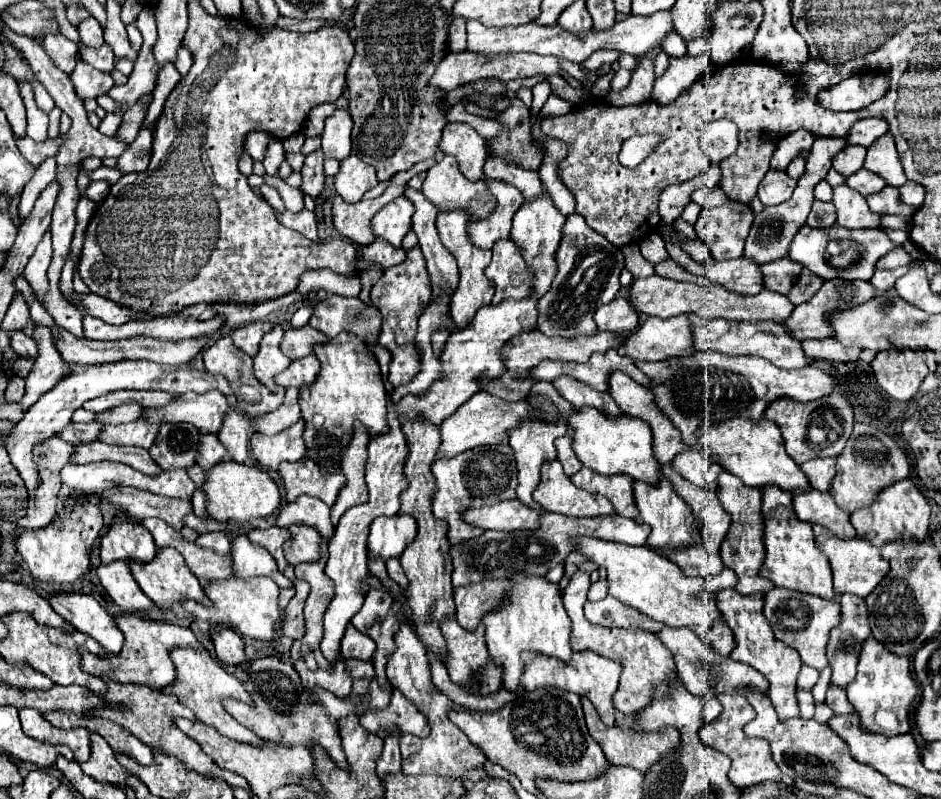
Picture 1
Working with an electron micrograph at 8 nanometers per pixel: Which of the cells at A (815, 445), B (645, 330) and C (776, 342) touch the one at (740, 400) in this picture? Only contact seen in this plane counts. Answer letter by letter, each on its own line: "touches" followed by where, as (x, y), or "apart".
A: touches (802, 401)
B: touches (665, 358)
C: touches (755, 355)

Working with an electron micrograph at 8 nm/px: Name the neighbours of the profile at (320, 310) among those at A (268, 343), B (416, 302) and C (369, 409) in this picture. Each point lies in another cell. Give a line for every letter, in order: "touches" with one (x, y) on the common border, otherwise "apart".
A: apart
B: touches (382, 319)
C: touches (351, 333)

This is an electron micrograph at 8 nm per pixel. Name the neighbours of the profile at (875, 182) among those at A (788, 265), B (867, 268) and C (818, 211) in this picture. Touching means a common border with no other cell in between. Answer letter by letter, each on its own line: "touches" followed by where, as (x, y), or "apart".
A: apart
B: apart
C: apart

